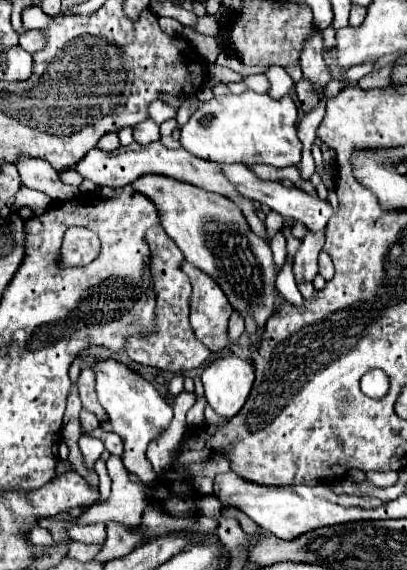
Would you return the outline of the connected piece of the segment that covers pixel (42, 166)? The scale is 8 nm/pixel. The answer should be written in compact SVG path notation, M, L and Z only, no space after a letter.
M20 156L20 160L16 162L16 168L20 172L20 178L22 178L24 186L40 190L56 202L64 202L64 200L76 198L80 194L80 190L76 186L64 184L60 180L58 172L46 160Z

